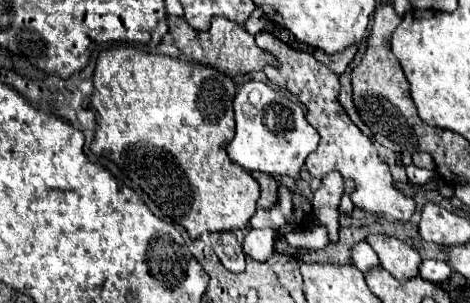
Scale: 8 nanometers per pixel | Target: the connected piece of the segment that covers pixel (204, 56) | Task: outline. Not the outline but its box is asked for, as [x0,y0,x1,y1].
[167,16,277,80]

